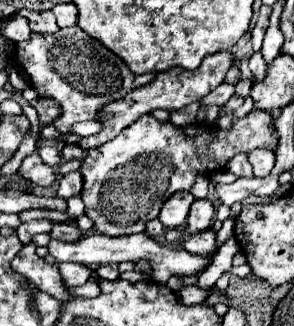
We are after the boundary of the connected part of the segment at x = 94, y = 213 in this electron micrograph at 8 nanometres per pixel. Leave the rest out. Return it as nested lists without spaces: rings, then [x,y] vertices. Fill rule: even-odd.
[[[260,110],[234,120],[230,130],[202,124],[178,128],[172,122],[160,122],[146,114],[124,128],[114,140],[94,150],[84,150],[76,142],[64,144],[62,158],[82,160],[82,166],[78,168],[84,178],[80,196],[86,204],[86,216],[94,222],[94,232],[118,238],[144,232],[146,222],[158,218],[162,204],[174,192],[190,190],[198,174],[212,174],[224,168],[228,160],[240,152],[246,154],[252,148],[274,150],[276,144],[274,116]]]

